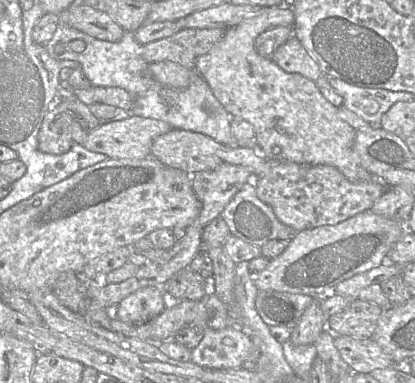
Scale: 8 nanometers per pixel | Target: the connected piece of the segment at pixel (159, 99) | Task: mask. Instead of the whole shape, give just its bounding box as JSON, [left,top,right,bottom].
[46,19,257,149]

